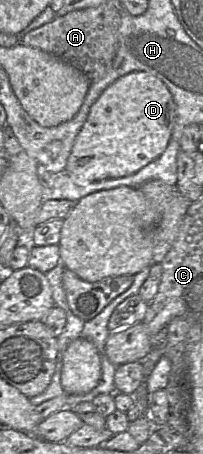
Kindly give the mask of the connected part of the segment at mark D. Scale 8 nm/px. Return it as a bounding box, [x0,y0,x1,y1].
[65,71,176,184]

